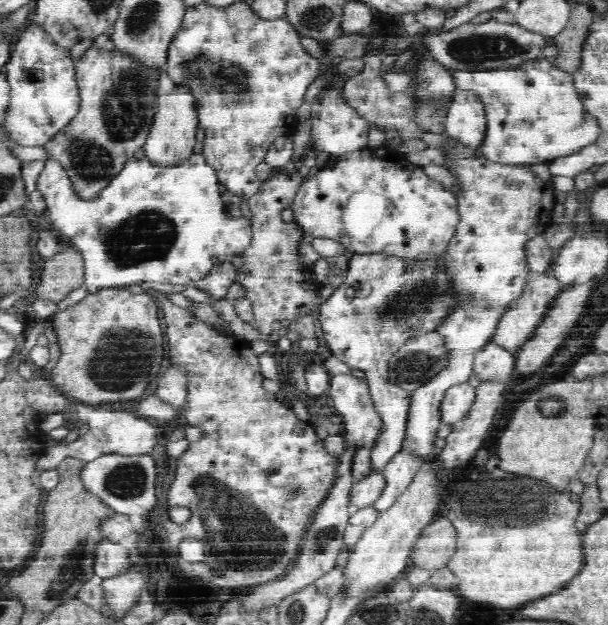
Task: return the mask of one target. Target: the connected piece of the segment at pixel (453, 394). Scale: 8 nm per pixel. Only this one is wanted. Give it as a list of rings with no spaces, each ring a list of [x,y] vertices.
[[[468,380],[448,386],[441,406],[442,420],[453,425],[463,418],[474,401],[475,395],[475,386]]]

